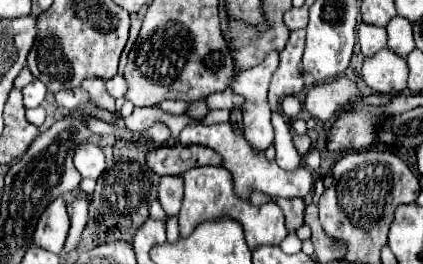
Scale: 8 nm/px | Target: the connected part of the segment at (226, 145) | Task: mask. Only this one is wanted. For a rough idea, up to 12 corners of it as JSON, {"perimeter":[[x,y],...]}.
{"perimeter":[[193,121],[183,145],[209,145],[233,175],[235,193],[307,197],[313,175],[255,153],[231,123]]}

